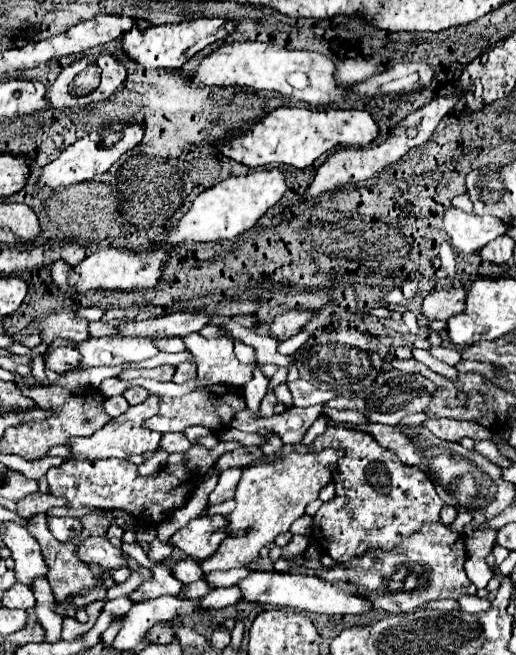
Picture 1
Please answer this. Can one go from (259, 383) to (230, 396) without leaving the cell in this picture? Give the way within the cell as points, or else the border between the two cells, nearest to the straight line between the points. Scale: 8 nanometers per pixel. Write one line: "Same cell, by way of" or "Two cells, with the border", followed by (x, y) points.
Two cells, with the border (242, 387), (247, 408)

